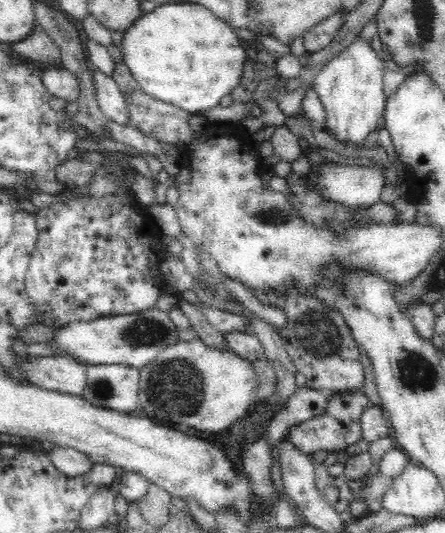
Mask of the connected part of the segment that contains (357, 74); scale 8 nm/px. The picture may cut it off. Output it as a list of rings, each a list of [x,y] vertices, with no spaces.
[[[357,32],[349,46],[343,46],[339,54],[323,65],[314,78],[316,90],[325,110],[327,111],[327,132],[345,144],[356,147],[359,142],[373,130],[379,129],[377,122],[385,110],[385,94],[383,93],[383,74],[391,64],[379,58],[371,47],[371,43]]]

